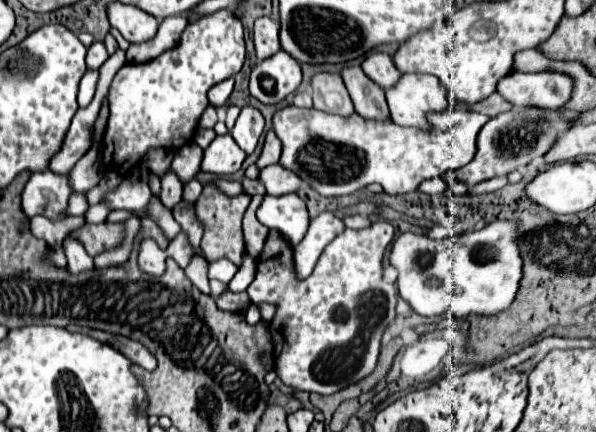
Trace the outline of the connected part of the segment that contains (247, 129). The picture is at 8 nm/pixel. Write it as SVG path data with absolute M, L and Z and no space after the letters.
M245 105L235 121L235 127L231 129L231 137L237 141L237 145L249 155L253 153L261 133L263 133L263 115L259 113L259 109Z

